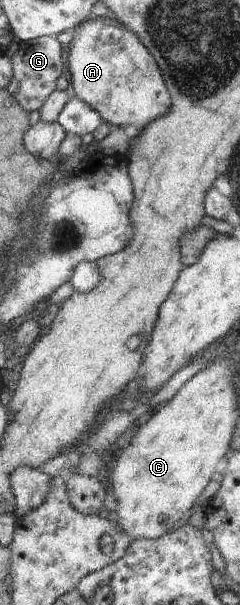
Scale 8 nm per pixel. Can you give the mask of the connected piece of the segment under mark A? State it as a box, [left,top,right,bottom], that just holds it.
[68,16,170,127]

